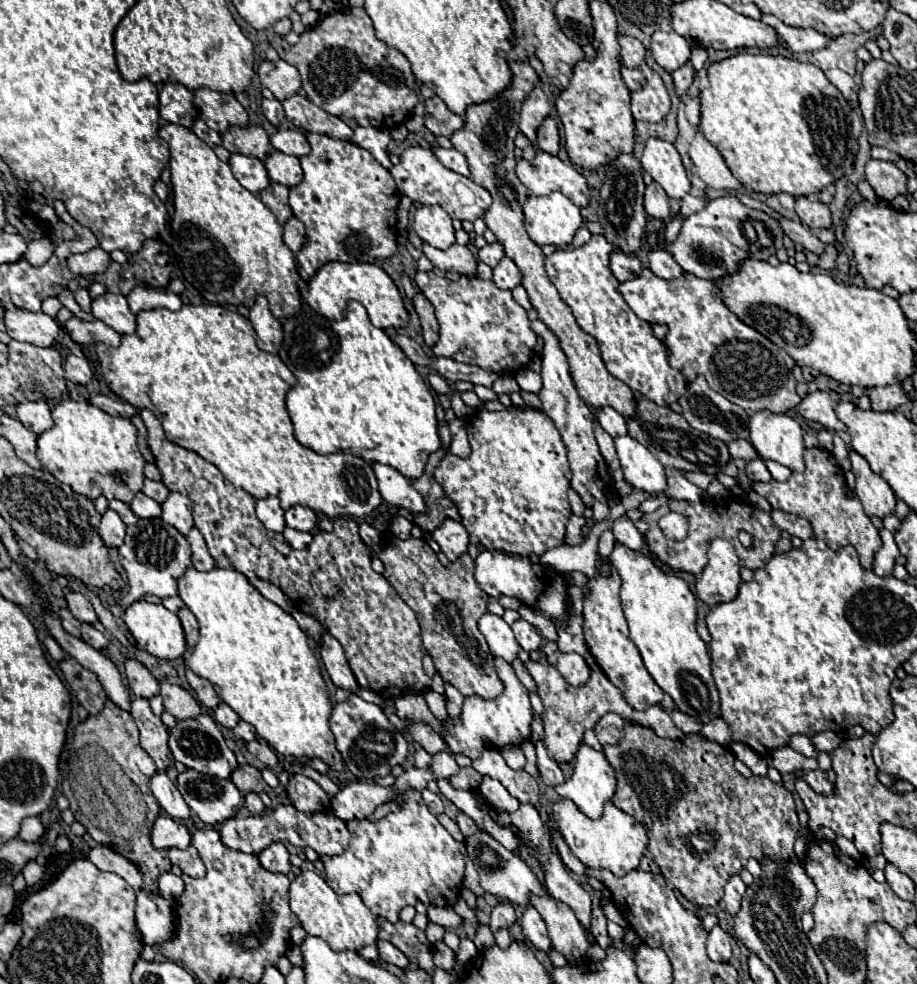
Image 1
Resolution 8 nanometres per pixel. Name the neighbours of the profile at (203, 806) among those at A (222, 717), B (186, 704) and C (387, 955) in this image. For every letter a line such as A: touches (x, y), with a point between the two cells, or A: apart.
A: apart
B: apart
C: apart

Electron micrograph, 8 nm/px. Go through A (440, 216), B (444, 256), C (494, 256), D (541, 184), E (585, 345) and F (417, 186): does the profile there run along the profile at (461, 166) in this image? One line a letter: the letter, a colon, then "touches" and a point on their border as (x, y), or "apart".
A: apart
B: apart
C: apart
D: apart
E: touches (466, 161)
F: touches (448, 167)

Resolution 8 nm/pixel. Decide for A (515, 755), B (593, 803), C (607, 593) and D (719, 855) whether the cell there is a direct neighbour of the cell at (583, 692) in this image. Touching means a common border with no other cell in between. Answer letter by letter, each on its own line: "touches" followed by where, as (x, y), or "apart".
A: apart
B: touches (576, 752)
C: touches (624, 696)
D: touches (654, 731)

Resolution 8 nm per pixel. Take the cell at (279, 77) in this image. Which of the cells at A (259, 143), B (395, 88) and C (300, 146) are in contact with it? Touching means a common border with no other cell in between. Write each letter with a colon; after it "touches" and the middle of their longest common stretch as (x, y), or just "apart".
A: apart
B: touches (296, 69)
C: apart

